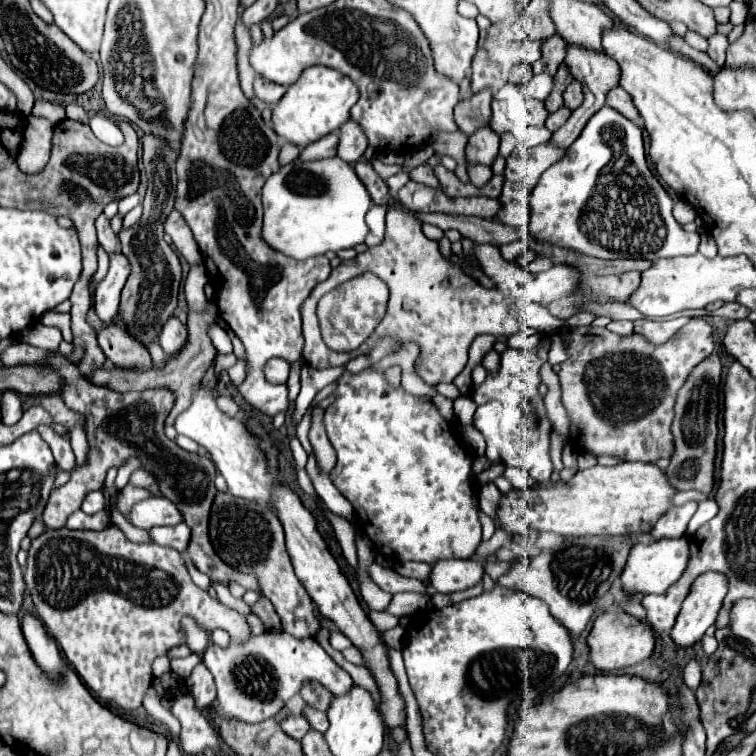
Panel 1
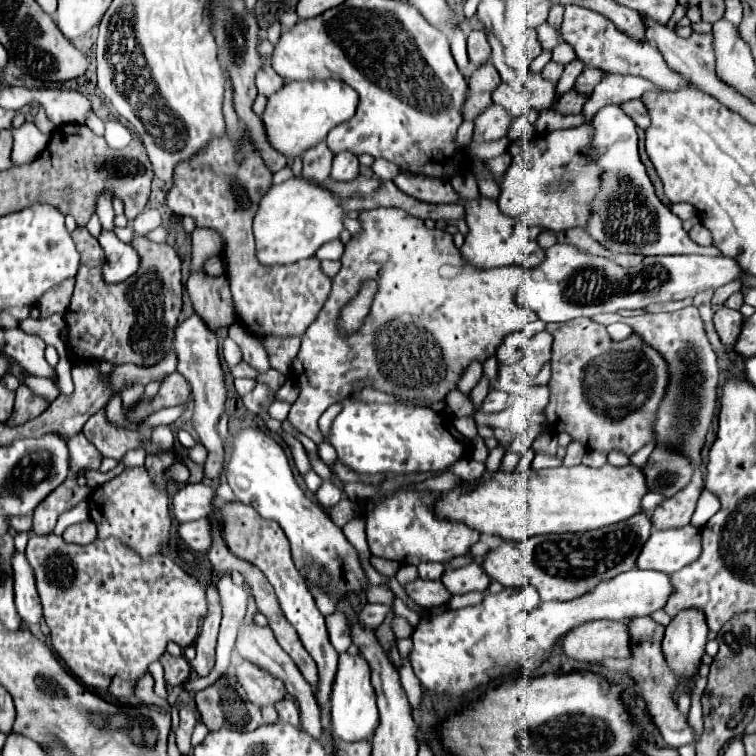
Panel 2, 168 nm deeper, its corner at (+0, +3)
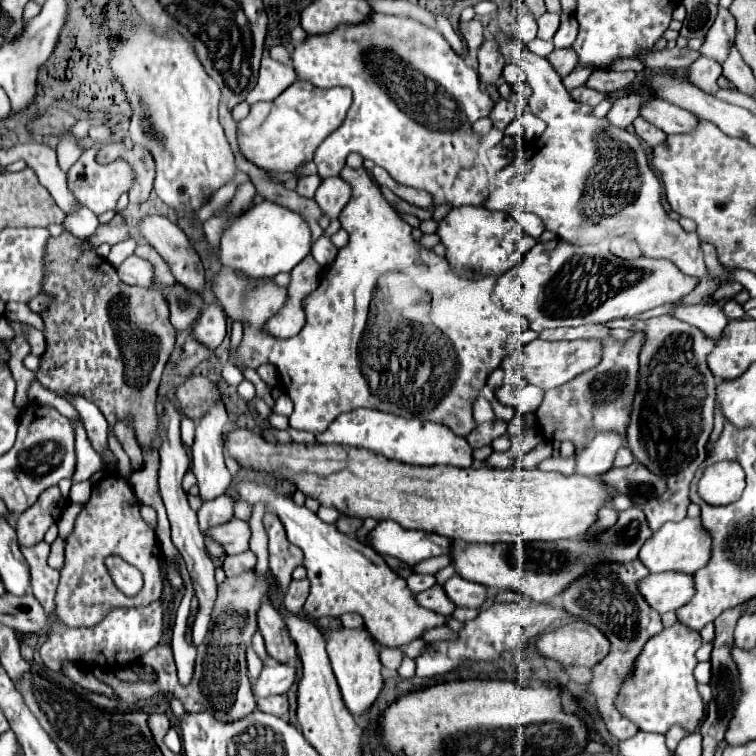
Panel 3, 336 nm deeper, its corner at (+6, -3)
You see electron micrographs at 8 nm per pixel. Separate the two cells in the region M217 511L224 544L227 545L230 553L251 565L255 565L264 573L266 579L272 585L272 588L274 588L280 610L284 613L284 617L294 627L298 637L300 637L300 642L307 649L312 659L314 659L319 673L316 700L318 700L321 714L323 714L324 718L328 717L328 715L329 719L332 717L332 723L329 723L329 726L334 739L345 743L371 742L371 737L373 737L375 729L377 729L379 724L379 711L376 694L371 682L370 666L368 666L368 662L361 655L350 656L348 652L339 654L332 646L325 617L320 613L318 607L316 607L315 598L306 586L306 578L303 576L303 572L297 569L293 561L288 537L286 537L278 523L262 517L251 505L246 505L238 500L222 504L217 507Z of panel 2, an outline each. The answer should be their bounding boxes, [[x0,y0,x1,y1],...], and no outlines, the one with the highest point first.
[[217,500,339,718],[329,654,379,743]]

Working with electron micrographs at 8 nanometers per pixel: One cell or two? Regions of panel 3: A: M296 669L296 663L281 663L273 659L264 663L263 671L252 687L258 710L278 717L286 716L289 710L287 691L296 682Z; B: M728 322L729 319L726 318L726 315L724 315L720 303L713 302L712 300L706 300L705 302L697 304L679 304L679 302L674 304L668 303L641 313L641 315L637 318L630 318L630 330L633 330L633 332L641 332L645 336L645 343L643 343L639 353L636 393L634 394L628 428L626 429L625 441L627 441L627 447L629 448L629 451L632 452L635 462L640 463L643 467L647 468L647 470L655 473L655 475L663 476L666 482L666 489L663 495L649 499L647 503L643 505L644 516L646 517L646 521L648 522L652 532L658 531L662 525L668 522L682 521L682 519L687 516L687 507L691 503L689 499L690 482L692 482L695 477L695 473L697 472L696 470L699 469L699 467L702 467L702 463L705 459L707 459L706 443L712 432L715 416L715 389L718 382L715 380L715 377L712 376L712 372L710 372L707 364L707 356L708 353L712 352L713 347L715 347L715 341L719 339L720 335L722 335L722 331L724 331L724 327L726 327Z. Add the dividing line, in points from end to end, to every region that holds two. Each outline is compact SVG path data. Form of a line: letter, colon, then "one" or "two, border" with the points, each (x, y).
A: two, border (286, 694), (271, 694), (257, 698)
B: two, border (638, 317), (646, 318), (664, 313), (671, 314), (696, 326), (714, 341)

